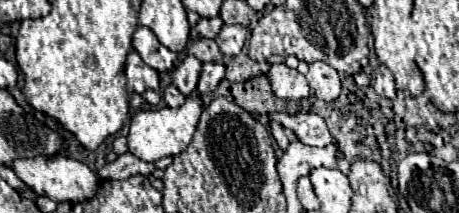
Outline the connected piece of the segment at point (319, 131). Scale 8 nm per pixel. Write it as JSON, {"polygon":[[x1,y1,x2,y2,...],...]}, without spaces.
{"polygon":[[275,112,268,115,269,119,290,127,298,141,304,145,314,145,314,147,326,147,332,143,332,135,324,123,322,117,318,115,289,115,286,112]]}

